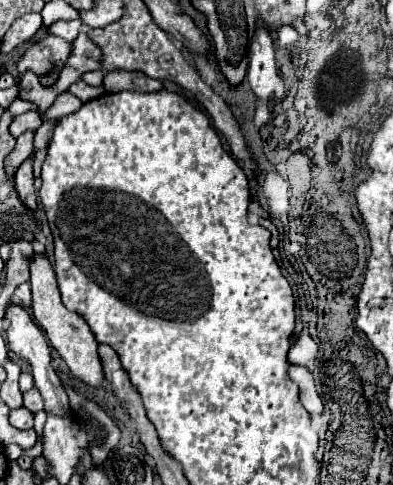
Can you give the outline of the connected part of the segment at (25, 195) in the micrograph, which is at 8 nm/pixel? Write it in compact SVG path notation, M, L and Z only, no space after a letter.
M32 159L24 161L16 173L16 193L18 199L30 209L36 211L38 207L38 197L36 197L36 189L34 189L34 175L32 175Z

